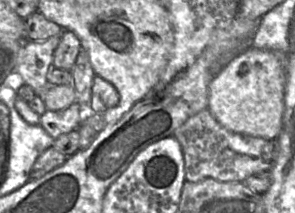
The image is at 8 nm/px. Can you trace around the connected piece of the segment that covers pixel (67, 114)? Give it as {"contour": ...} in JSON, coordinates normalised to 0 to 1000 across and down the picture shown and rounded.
{"contour":[[[254,474],[234,502],[210,516],[156,516],[136,545],[136,592],[146,596],[169,638],[190,653],[210,629],[261,606],[288,549],[288,521],[264,474]]]}

